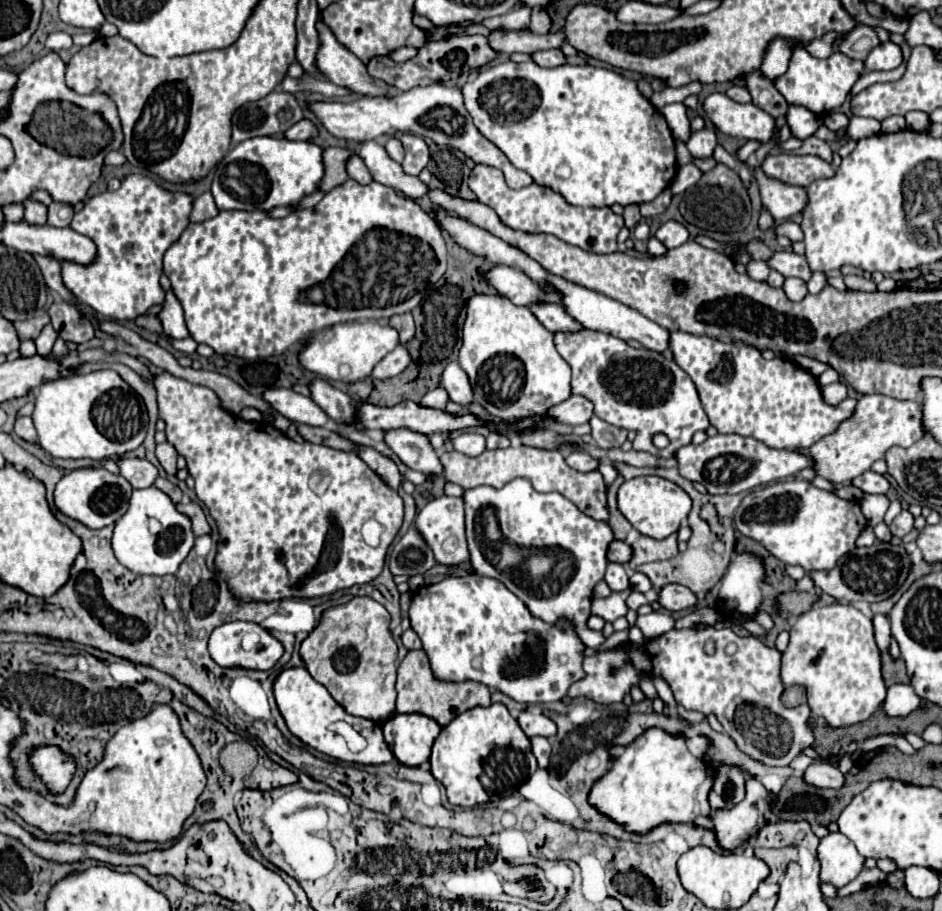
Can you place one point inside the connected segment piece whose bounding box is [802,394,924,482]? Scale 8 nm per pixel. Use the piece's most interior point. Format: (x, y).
(879, 423)

